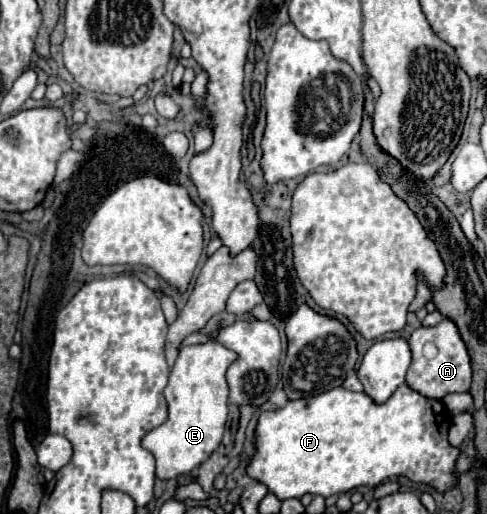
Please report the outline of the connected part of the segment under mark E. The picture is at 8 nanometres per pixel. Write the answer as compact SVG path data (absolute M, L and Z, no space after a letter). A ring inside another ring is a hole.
M215 338L201 346L181 348L179 358L171 368L169 384L163 390L169 406L169 416L161 426L149 430L141 440L143 448L155 456L155 476L159 480L177 480L179 476L193 472L219 446L227 420L229 388L225 384L225 372L231 362L233 352L217 344Z

